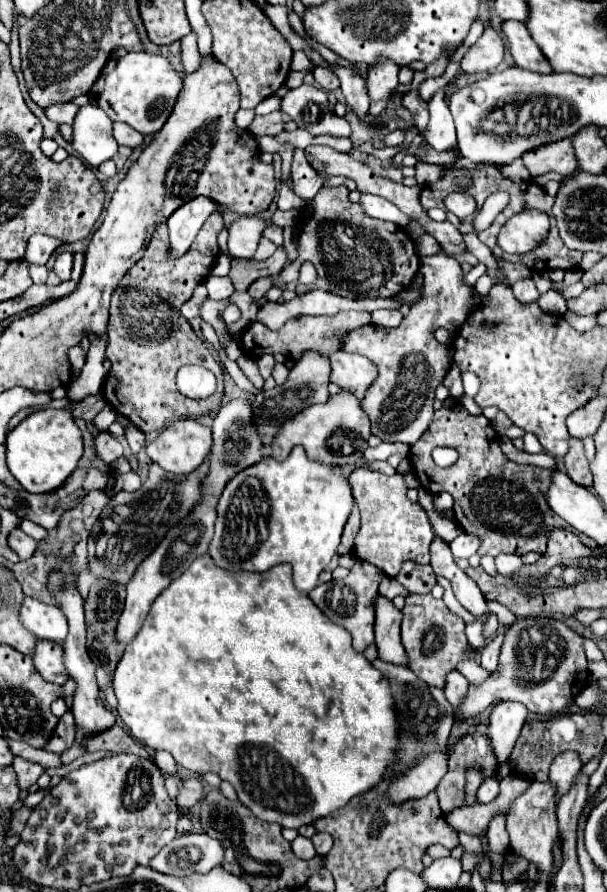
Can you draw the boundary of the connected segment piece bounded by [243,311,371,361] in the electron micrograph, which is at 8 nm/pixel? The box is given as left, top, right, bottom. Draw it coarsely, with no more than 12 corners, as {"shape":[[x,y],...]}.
{"shape":[[367,311],[331,317],[301,315],[271,331],[255,321],[251,357],[283,353],[295,361],[305,351],[337,351],[335,331],[371,323]]}

